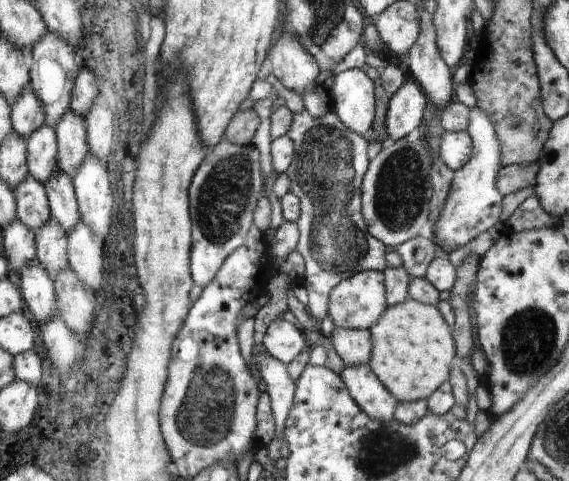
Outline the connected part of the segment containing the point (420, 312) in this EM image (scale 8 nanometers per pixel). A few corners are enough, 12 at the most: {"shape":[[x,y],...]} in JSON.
{"shape":[[407,298],[372,333],[371,371],[400,401],[449,380],[453,335]]}

